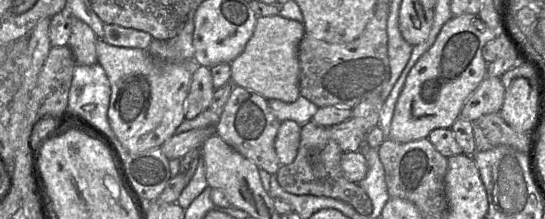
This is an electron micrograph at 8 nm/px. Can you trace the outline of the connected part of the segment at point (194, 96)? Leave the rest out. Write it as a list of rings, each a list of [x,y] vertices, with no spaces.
[[[195,66],[189,94],[186,98],[185,119],[194,119],[207,110],[212,102],[214,91],[210,68]]]

